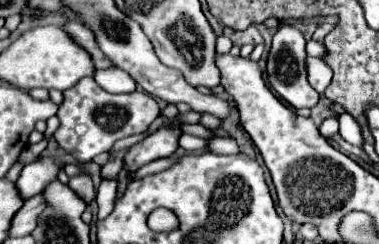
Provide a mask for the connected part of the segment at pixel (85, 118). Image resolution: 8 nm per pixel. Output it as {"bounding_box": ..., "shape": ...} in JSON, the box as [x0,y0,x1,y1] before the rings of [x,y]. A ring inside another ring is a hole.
{"bounding_box":[53,77,161,163],"shape":[[[83,77],[73,87],[63,91],[63,103],[57,111],[61,125],[53,137],[59,143],[59,147],[71,153],[79,163],[87,163],[95,155],[111,151],[111,147],[119,139],[145,133],[159,113],[161,109],[151,95],[145,95],[141,91],[113,95],[103,91],[91,77]]]}

